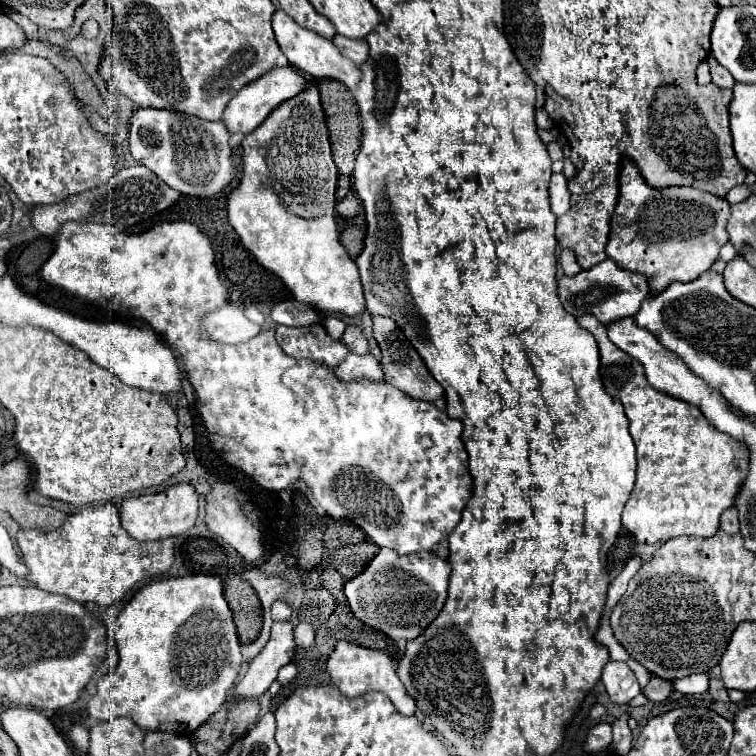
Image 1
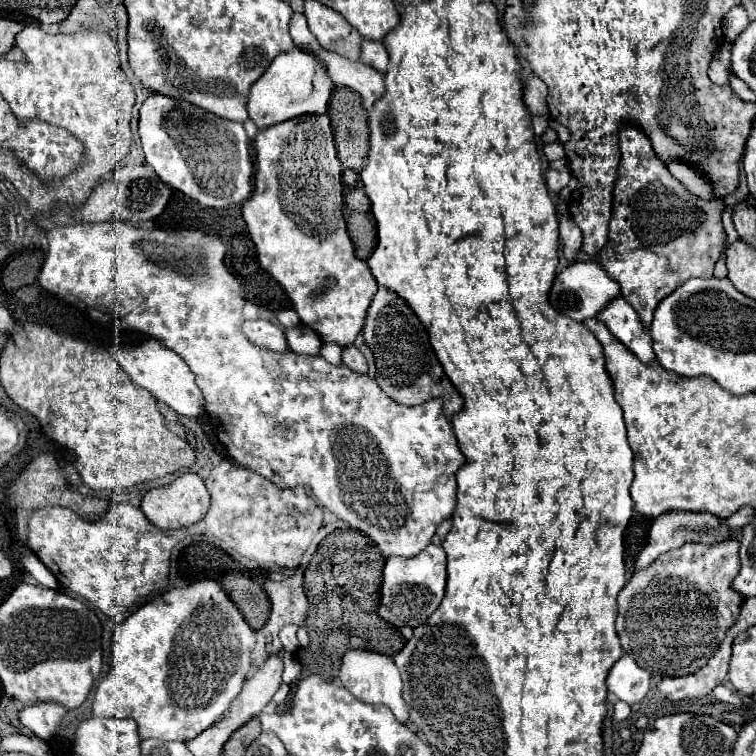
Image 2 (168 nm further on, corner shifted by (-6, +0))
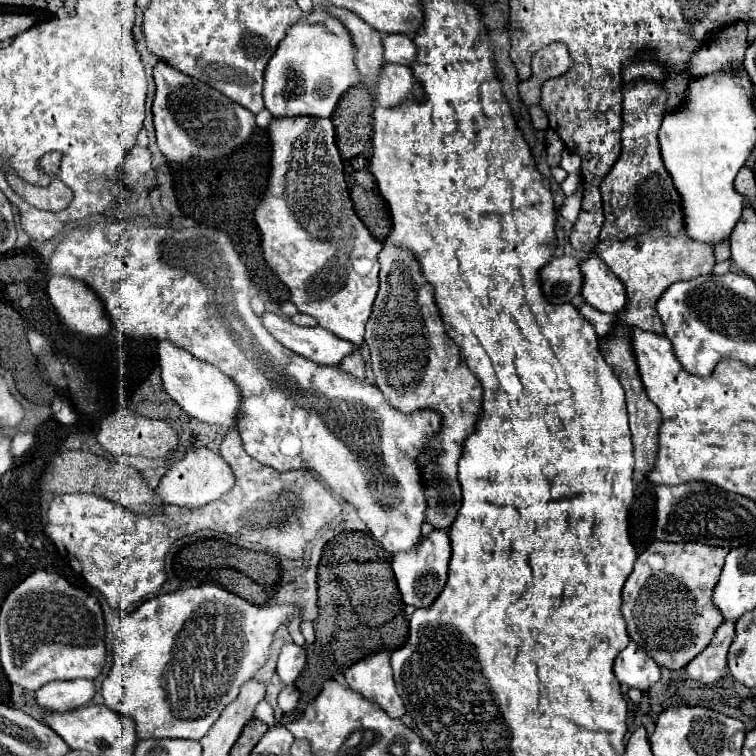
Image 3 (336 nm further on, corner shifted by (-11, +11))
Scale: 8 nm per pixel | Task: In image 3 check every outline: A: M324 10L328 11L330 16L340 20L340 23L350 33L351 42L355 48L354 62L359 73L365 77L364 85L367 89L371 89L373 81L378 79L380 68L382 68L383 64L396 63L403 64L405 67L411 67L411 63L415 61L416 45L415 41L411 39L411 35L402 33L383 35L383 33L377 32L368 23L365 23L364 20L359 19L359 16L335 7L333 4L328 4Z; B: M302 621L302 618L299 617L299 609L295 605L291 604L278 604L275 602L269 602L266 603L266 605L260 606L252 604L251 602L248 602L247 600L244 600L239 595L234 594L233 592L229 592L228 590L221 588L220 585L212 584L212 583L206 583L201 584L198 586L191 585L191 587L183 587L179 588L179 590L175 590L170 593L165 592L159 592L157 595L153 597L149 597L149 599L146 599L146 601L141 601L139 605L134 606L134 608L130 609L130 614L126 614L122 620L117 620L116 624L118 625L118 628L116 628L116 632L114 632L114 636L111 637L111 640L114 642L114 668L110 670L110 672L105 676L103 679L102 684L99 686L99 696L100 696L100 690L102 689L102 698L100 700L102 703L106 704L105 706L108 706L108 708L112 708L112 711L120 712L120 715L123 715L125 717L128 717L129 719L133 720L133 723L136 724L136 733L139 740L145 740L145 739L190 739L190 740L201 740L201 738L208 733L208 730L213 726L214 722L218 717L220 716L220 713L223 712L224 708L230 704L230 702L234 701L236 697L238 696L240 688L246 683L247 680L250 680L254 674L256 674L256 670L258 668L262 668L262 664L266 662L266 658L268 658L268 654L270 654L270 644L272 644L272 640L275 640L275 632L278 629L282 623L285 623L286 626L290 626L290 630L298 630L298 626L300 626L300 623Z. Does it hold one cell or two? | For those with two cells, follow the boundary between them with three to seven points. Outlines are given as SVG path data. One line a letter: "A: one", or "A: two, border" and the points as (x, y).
A: two, border (383, 35), (381, 45), (382, 57), (385, 62)
B: one

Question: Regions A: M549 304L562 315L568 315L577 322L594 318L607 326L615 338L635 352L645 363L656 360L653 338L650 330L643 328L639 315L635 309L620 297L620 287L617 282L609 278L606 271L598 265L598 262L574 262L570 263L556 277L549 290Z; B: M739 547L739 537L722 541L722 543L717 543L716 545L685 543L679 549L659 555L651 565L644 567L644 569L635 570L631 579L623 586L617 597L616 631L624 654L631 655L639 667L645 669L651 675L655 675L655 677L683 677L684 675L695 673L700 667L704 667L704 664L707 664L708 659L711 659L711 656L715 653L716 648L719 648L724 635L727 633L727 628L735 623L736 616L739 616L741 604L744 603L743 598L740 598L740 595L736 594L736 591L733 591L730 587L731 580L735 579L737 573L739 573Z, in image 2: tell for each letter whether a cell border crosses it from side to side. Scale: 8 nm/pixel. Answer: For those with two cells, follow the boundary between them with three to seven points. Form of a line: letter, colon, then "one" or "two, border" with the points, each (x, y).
A: two, border (619, 296), (617, 295), (612, 298), (593, 317)
B: one

